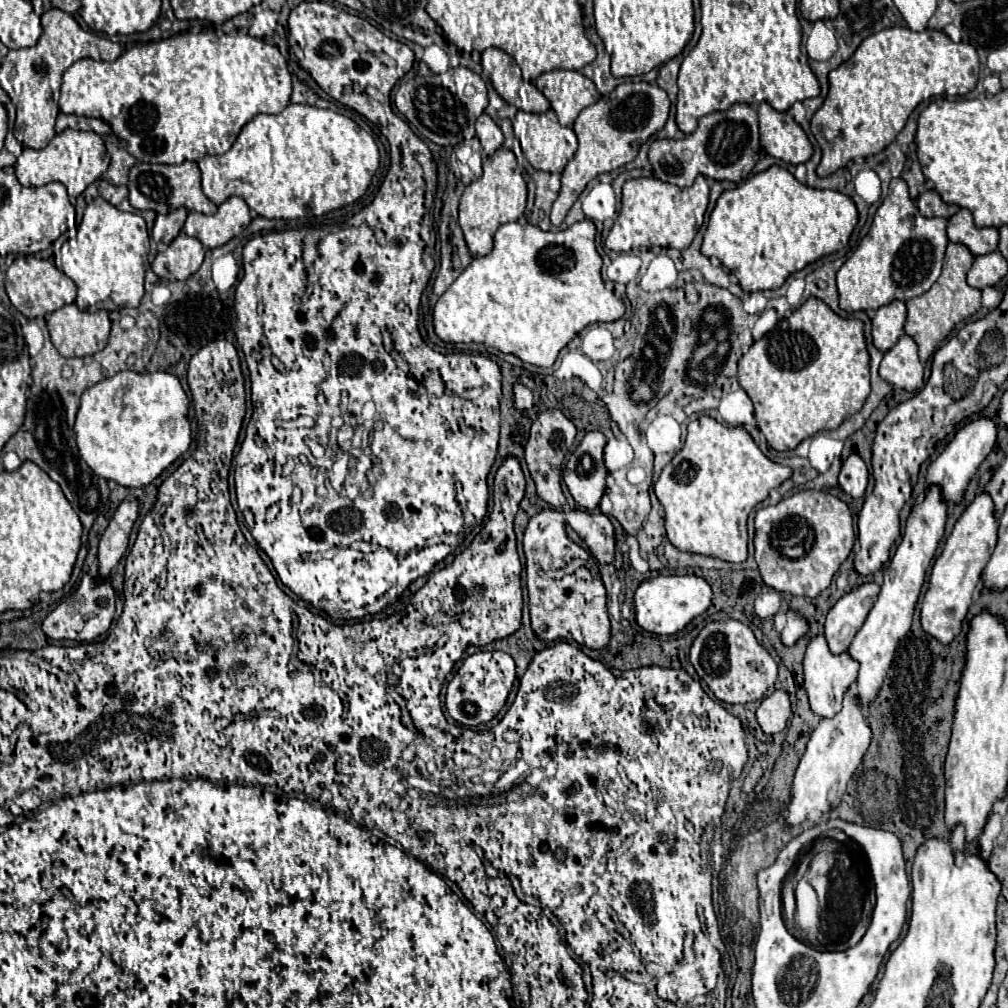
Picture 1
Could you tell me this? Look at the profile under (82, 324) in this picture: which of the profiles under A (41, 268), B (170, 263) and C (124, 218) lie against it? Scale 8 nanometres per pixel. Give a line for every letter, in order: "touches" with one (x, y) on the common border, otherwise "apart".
A: touches (59, 308)
B: apart
C: touches (88, 311)

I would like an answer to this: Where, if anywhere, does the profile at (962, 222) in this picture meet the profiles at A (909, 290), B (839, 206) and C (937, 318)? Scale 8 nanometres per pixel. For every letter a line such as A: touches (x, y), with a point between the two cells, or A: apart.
A: touches (946, 231)
B: apart
C: touches (965, 245)

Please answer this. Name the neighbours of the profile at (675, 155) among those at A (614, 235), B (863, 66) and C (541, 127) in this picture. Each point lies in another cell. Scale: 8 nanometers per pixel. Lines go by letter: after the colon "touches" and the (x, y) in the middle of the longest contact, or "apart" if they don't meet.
A: touches (681, 186)
B: apart
C: apart

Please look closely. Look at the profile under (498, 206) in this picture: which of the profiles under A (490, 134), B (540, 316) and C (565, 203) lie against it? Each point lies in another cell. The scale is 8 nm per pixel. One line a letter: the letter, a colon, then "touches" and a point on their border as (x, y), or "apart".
A: touches (494, 151)
B: touches (494, 235)
C: apart

